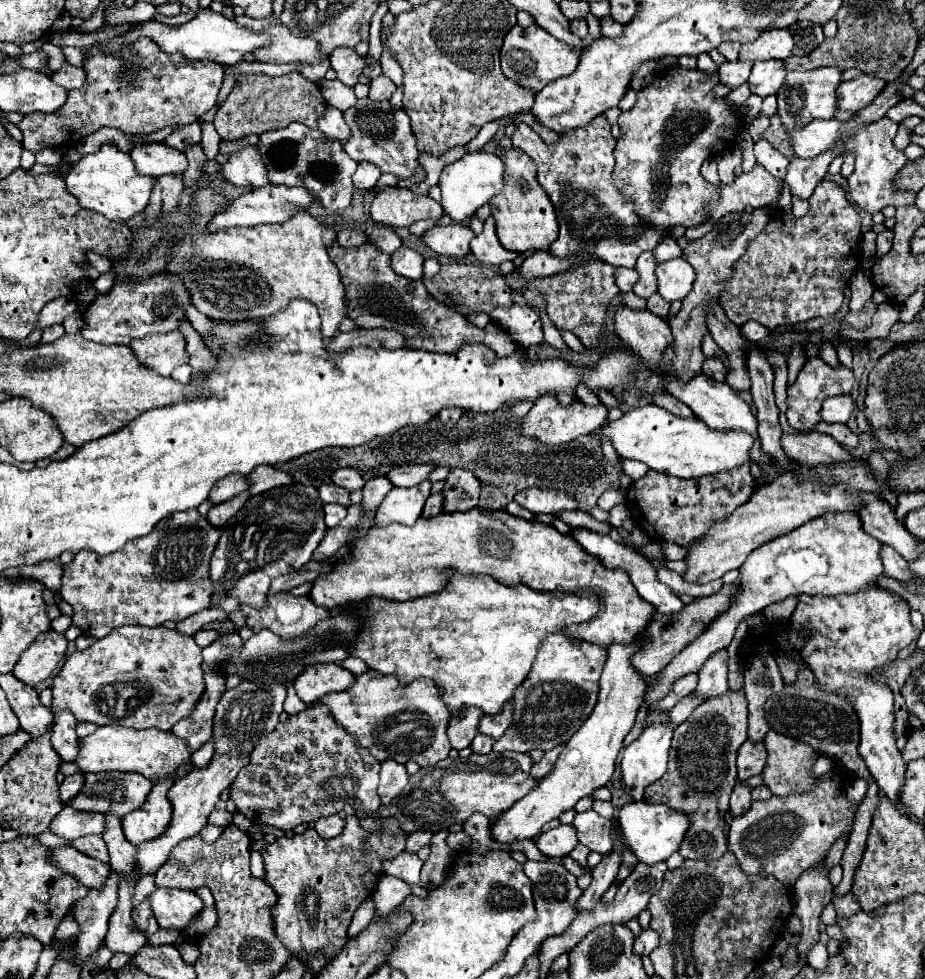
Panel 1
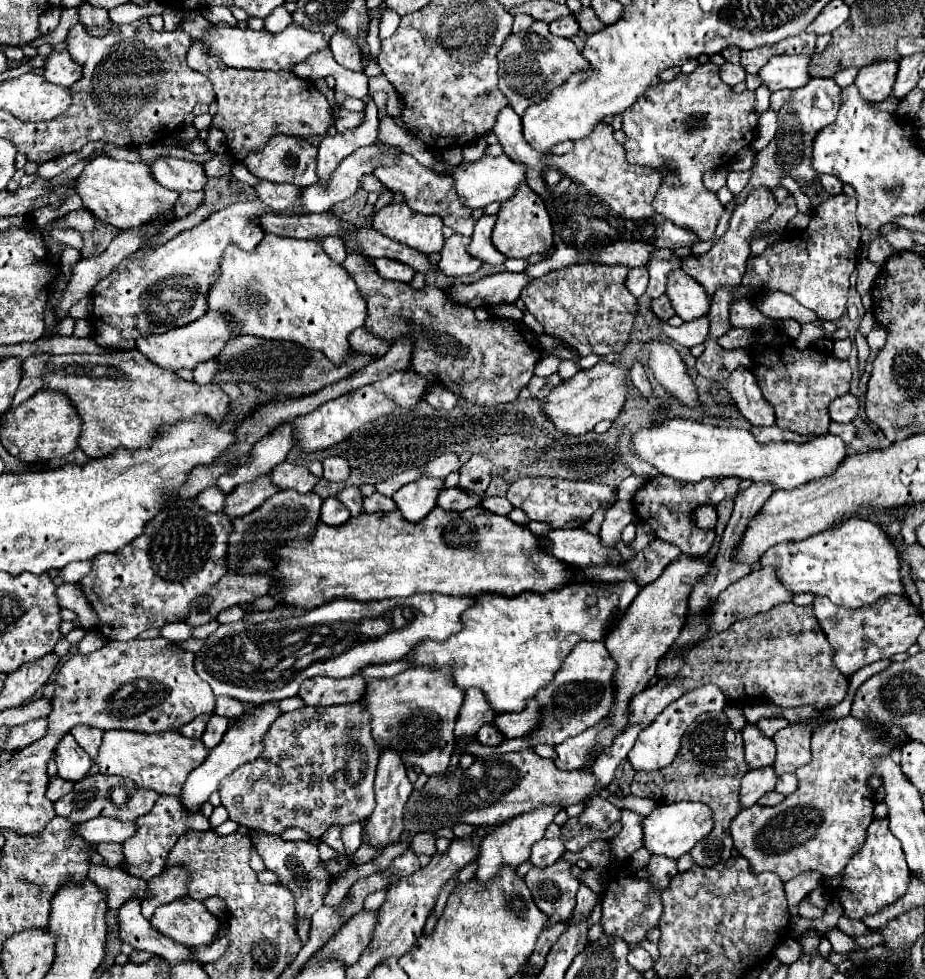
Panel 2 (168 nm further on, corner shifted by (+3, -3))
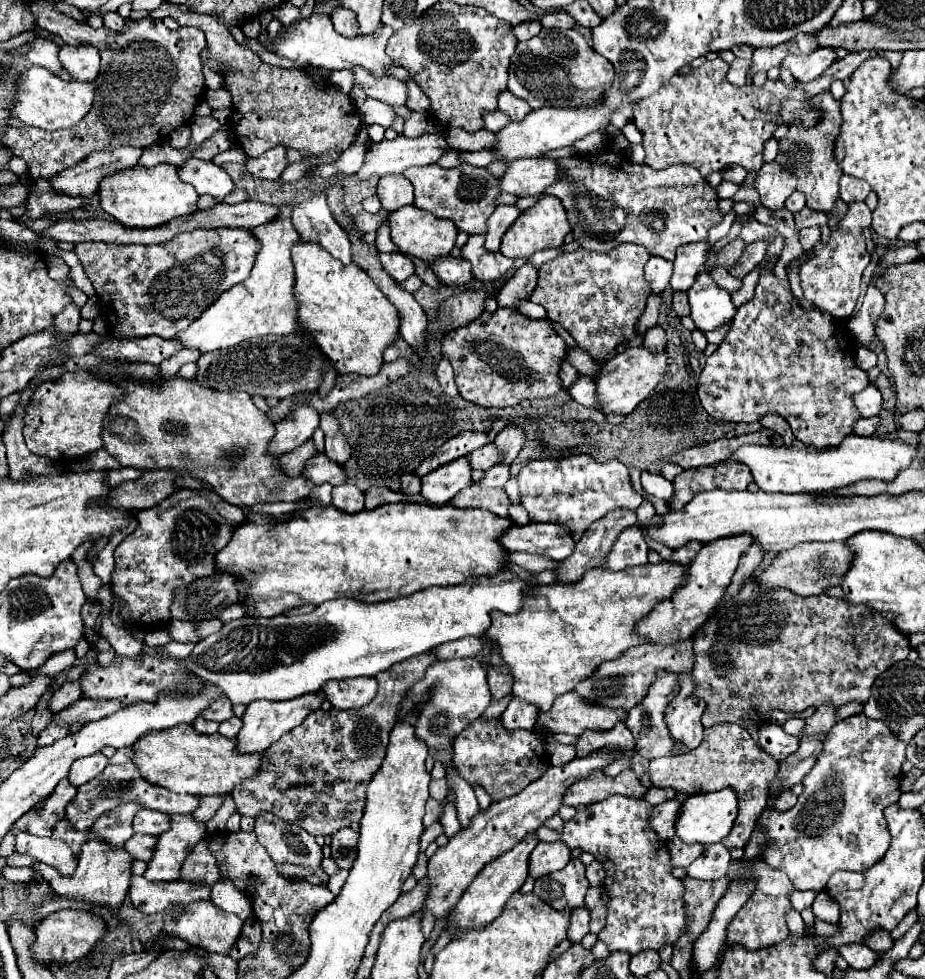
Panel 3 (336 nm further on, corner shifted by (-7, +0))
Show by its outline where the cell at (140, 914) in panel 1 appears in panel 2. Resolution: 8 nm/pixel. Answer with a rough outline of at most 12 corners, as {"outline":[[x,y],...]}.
{"outline":[[181,866],[163,870],[149,882],[149,900],[141,902],[151,918],[157,906],[187,896],[189,872]]}

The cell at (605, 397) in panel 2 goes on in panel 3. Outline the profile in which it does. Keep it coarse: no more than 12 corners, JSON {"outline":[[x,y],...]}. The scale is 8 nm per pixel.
{"outline":[[625,349],[595,375],[597,411],[629,415],[661,381],[667,355]]}

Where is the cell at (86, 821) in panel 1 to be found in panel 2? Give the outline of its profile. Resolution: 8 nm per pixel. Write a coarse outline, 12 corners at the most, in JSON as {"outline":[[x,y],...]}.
{"outline":[[93,818],[77,826],[79,836],[99,842],[125,842],[137,824]]}

